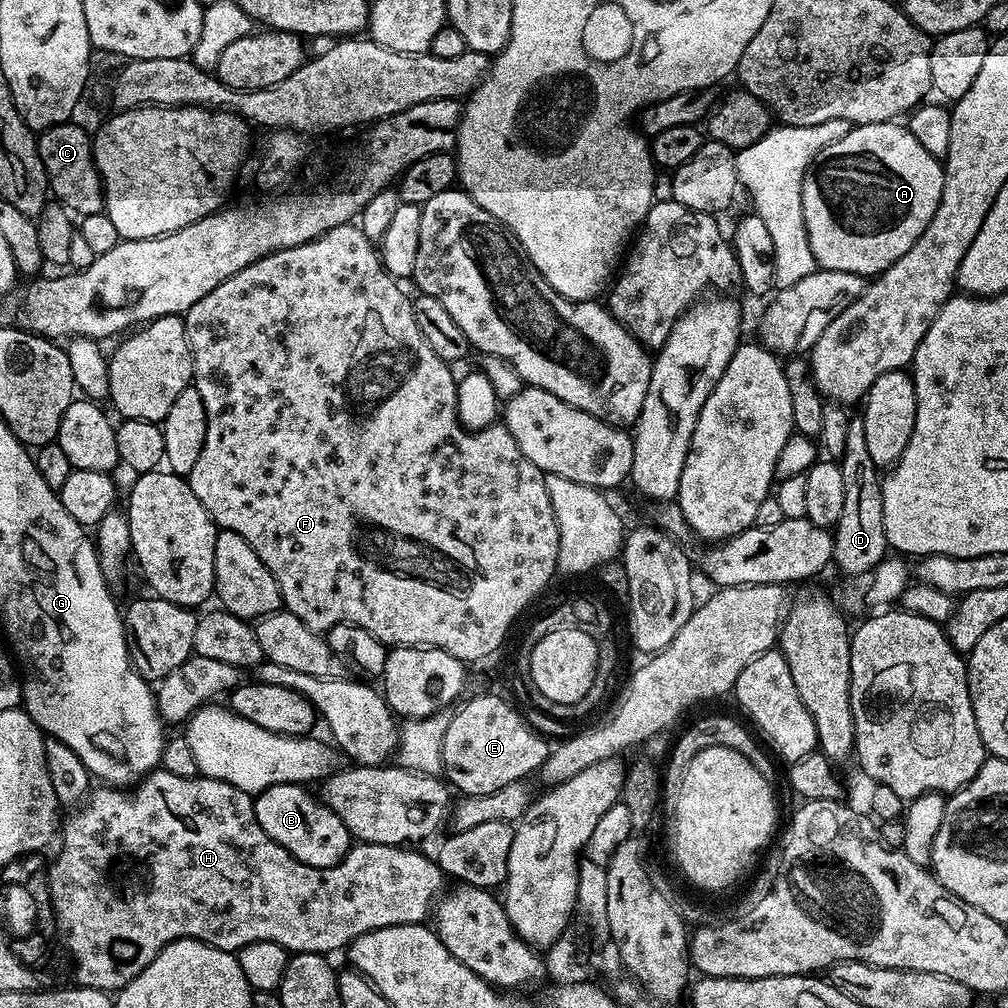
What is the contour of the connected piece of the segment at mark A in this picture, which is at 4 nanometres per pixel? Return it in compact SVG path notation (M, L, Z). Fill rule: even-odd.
M889 122L886 124L861 124L854 126L838 142L826 146L808 164L808 169L804 171L802 178L802 214L799 219L804 221L804 229L810 242L810 250L814 254L817 265L826 270L846 270L850 274L858 274L865 278L875 278L881 272L885 272L926 230L926 226L934 218L934 210L938 210L938 202L942 198L942 186L944 185L944 165L939 159L932 157L926 152L925 147L914 138L914 134L900 122Z

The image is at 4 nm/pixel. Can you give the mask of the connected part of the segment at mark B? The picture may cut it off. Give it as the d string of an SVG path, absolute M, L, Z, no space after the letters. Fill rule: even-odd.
M275 784L259 793L254 800L258 826L262 826L262 830L266 830L268 837L278 842L278 846L282 846L291 856L298 858L304 864L315 868L329 868L337 864L339 860L343 860L350 847L350 837L342 818L338 818L334 810L324 805L323 799L316 797L315 800L308 791L307 787L299 784Z

